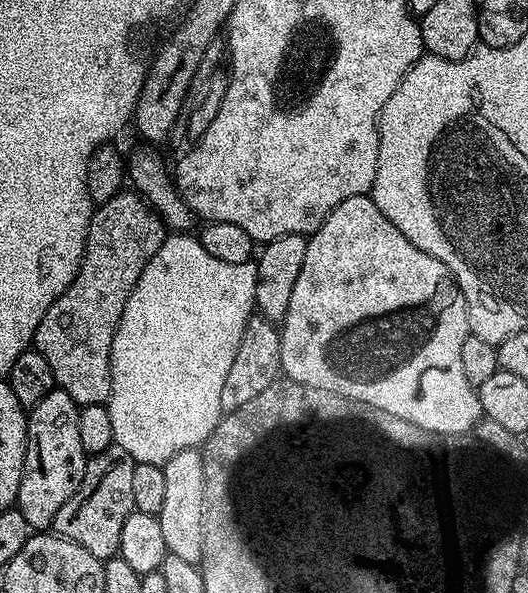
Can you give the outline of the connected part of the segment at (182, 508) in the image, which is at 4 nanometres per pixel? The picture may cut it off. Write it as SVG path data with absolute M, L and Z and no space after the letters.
M197 449L171 455L163 466L164 494L161 512L156 514L163 531L163 543L172 556L200 562L203 543L203 459Z

